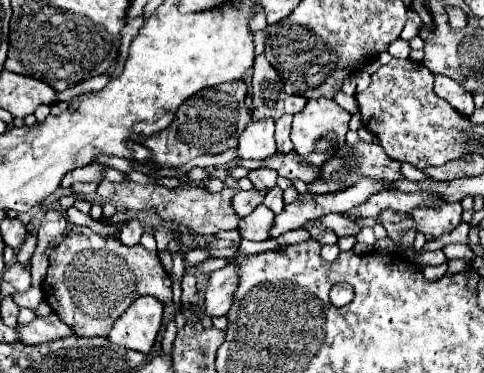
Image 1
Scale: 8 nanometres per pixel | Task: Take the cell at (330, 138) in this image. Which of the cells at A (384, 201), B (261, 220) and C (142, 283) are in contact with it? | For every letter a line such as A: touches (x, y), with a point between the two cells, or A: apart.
A: apart
B: apart
C: apart

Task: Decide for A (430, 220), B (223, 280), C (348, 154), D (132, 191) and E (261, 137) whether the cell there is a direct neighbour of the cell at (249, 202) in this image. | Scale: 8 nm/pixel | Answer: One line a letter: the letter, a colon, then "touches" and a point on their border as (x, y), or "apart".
A: apart
B: apart
C: apart
D: touches (233, 206)
E: apart

